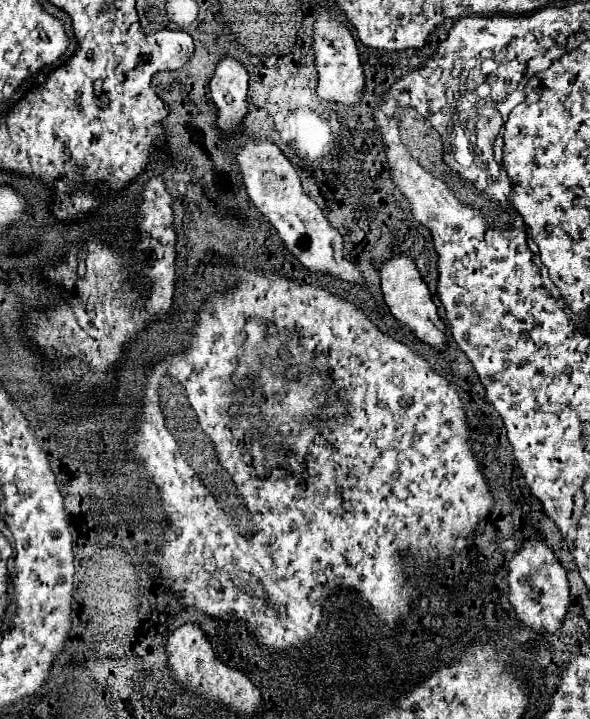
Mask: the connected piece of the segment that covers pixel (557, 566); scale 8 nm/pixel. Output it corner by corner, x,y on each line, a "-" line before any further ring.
529,540
521,546
521,550
509,560
509,602
513,604
519,620
529,628
555,632
567,612
571,602
569,598
569,582
567,572
561,562
555,558
553,550
539,540

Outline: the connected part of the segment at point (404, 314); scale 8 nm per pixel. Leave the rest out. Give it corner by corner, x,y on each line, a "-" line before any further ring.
407,252
395,254
393,260
389,260
381,266
381,286
383,286
383,294
385,294
385,302
389,306
389,312
395,320
399,320
403,326
407,326
415,334
415,338
419,338
421,342
425,342
437,350
447,348
445,324
437,314
437,306
431,300
431,292
427,290
419,270
415,268
415,264
407,256

